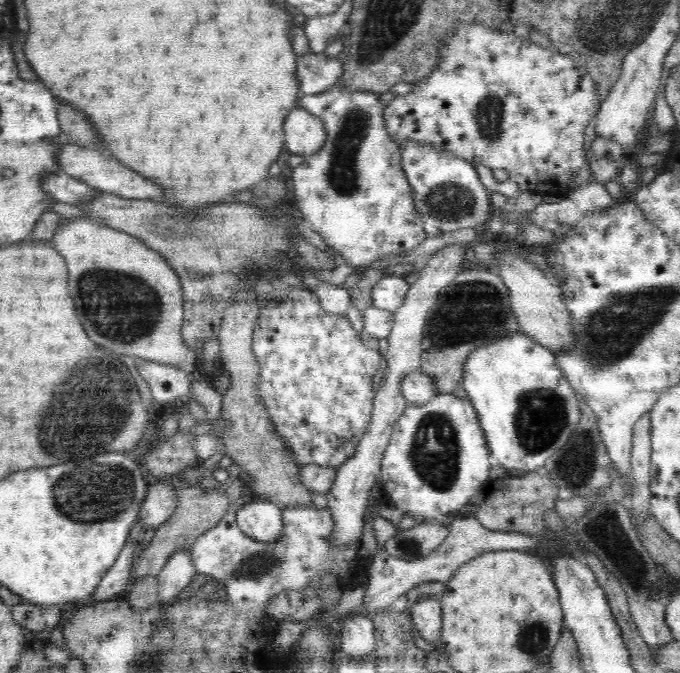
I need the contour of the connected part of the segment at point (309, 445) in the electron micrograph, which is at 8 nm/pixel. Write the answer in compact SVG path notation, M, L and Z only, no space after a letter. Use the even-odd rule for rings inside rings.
M292 288L280 304L270 304L259 310L259 320L253 333L253 352L260 366L258 388L268 419L286 441L301 467L318 464L338 470L354 456L362 435L365 435L373 411L374 376L380 371L382 354L369 348L367 338L358 333L346 316L334 316L320 306L315 290Z

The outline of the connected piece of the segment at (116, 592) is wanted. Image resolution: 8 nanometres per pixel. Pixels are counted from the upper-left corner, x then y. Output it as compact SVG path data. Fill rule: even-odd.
M128 541L122 547L114 566L102 577L89 600L93 602L112 600L120 596L122 592L126 592L126 588L132 584L134 554L136 554L136 546L134 542Z

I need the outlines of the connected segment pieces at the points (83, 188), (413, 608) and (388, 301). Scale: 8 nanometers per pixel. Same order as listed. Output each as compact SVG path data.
M61 171L44 175L41 180L41 188L53 200L68 204L88 202L92 197L104 194L103 191L92 188L85 182Z
M431 596L424 599L416 605L409 605L408 611L413 618L414 630L428 643L440 641L442 634L441 602Z
M384 275L372 288L372 304L390 312L398 310L406 298L409 282L405 276Z

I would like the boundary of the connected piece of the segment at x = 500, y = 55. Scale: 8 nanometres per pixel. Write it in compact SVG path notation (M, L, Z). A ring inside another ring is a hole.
M479 18L462 24L448 34L444 48L440 48L436 70L412 84L413 91L398 95L384 108L384 126L392 142L416 140L424 144L438 144L468 161L488 168L504 168L522 192L542 196L567 196L580 188L580 184L593 182L590 162L586 159L584 130L599 111L598 84L590 73L575 66L575 60L555 52L536 37L519 39L514 33L502 33L483 24Z

